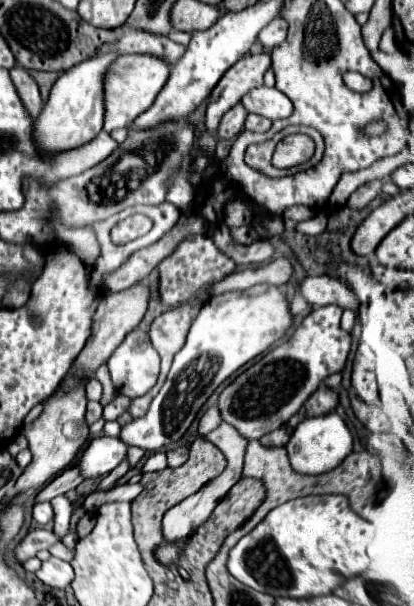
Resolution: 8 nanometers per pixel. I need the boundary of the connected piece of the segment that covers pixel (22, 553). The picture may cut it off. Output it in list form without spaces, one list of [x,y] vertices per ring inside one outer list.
[[[39,528],[39,530],[31,530],[19,544],[17,544],[17,560],[19,562],[25,562],[33,556],[37,556],[39,550],[49,550],[53,544],[61,542],[61,538],[53,532],[53,530],[45,530],[45,528]]]

